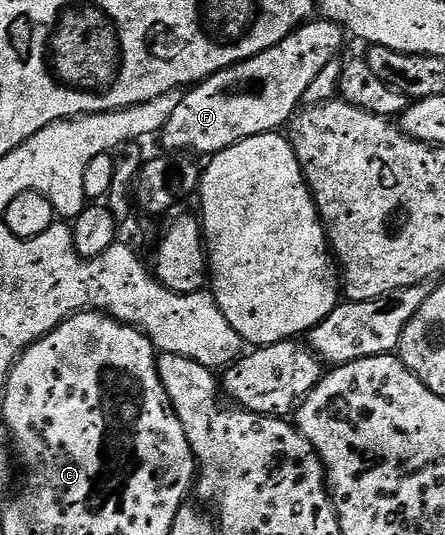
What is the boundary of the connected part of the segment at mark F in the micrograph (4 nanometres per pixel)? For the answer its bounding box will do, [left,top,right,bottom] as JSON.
[160,18,348,154]

